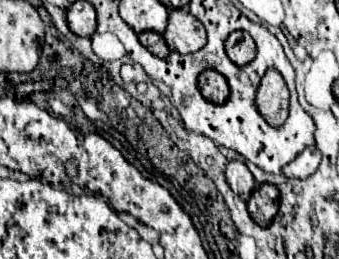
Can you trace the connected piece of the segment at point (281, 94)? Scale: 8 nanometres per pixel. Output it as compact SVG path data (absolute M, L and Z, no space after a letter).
M268 70L258 86L254 102L270 126L280 128L286 122L288 98L288 88L282 76L276 70Z

